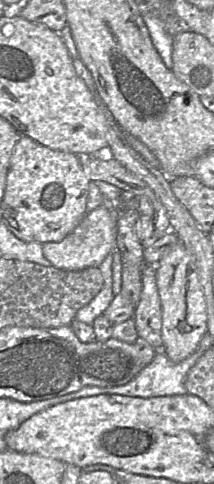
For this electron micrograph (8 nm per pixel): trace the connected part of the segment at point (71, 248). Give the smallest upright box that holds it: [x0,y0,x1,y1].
[42,206,117,271]

